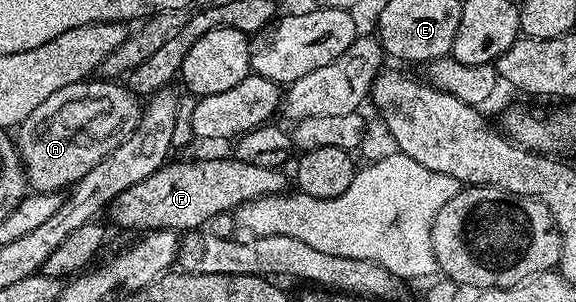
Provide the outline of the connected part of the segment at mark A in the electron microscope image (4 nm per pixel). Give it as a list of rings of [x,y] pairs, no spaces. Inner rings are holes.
[[[82,85],[77,91],[86,103],[74,99],[70,108],[66,108],[67,92],[57,91],[20,124],[20,160],[31,192],[38,193],[36,179],[56,179],[66,173],[70,173],[68,177],[76,184],[101,159],[112,154],[121,143],[125,143],[130,132],[138,127],[140,99],[124,85],[118,85],[111,91],[89,91],[86,85]],[[102,107],[111,107],[110,115],[105,115]]]

